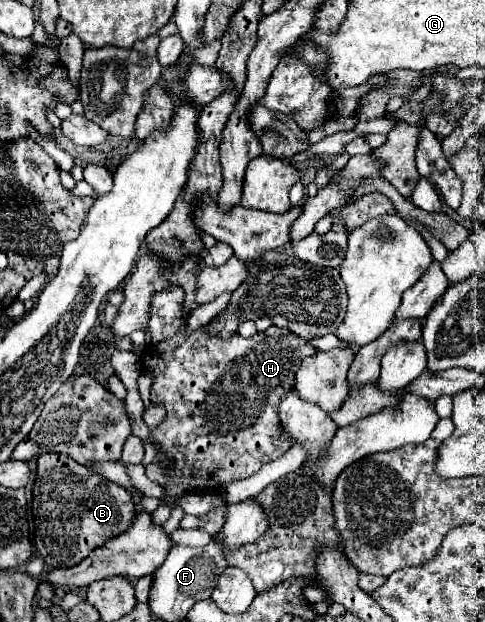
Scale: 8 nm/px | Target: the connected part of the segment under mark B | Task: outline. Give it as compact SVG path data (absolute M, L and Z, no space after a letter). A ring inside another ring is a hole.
M43 453L37 459L31 509L35 517L33 541L45 565L51 569L79 565L93 549L127 531L135 517L133 499L121 485L59 453Z

